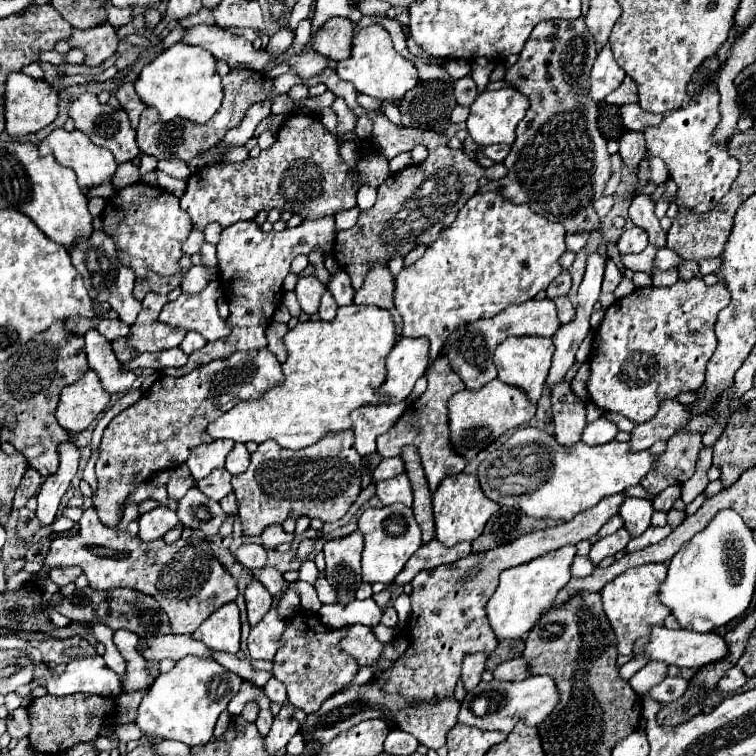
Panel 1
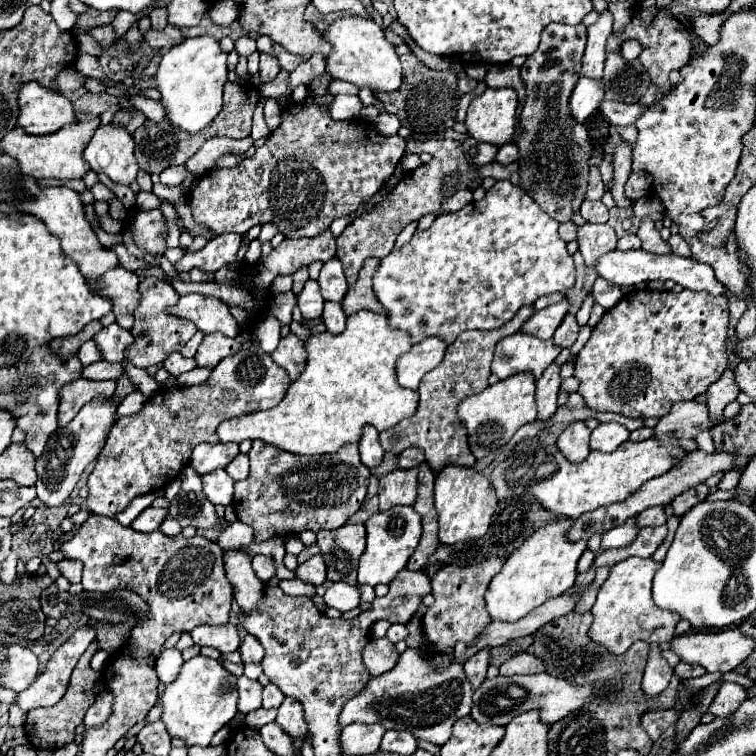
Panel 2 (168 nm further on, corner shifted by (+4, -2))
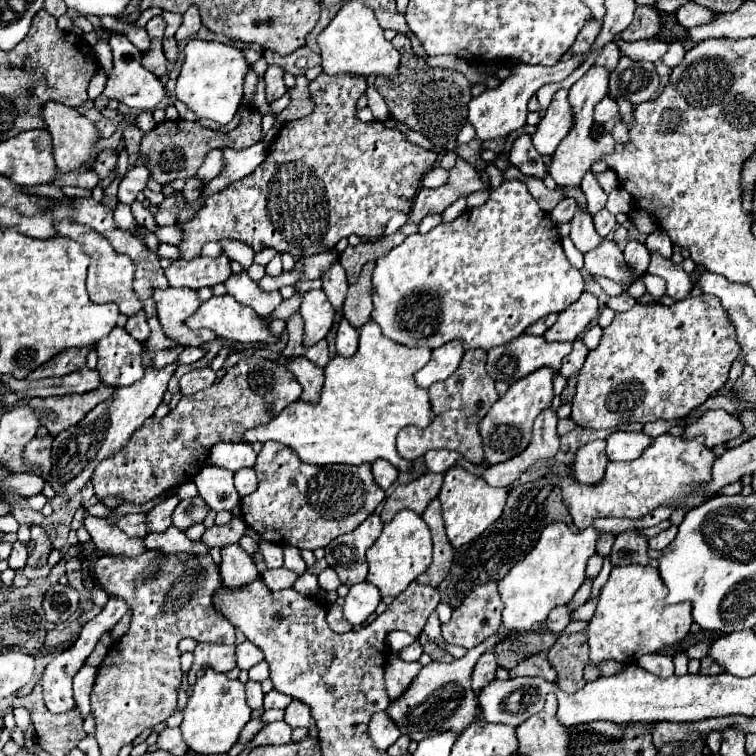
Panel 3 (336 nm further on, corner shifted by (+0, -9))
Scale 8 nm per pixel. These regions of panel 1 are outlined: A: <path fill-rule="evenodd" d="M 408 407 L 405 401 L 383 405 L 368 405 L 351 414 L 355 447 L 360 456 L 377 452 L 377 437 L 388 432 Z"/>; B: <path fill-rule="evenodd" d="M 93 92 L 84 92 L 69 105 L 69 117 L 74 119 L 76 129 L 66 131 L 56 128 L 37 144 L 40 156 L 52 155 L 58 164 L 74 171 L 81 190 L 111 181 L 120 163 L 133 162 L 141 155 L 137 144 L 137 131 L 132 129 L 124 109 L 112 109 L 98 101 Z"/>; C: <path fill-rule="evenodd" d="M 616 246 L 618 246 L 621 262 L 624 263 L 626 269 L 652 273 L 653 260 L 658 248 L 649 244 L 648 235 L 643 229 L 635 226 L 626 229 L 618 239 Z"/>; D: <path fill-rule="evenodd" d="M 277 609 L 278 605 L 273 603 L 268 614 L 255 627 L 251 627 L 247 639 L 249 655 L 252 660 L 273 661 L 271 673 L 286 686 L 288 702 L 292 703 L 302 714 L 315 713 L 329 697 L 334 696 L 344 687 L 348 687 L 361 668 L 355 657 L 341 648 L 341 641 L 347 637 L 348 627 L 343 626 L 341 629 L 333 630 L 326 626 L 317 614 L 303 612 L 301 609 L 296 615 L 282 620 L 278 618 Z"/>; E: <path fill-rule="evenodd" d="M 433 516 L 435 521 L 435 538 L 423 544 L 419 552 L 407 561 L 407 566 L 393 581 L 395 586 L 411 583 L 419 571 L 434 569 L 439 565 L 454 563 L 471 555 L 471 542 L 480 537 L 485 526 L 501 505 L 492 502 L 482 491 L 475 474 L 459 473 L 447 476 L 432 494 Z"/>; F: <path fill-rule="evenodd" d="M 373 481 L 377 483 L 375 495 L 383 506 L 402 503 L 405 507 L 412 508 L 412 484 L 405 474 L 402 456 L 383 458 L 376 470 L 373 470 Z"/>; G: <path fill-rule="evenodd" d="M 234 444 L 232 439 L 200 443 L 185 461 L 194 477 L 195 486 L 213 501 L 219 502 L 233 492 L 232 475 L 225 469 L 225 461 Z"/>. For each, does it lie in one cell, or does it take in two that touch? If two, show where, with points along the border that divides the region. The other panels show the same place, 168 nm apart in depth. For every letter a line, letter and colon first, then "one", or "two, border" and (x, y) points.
A: one
B: two, border (76, 129), (83, 132), (96, 145), (104, 146), (118, 165)
C: two, border (649, 244), (639, 253), (621, 254)
D: two, border (284, 620), (283, 630), (280, 635), (281, 643), (273, 656), (273, 660)
E: two, border (435, 538), (448, 546), (460, 541), (470, 542)
F: two, border (404, 474), (395, 474), (376, 482)
G: two, border (224, 468), (216, 468), (195, 482)

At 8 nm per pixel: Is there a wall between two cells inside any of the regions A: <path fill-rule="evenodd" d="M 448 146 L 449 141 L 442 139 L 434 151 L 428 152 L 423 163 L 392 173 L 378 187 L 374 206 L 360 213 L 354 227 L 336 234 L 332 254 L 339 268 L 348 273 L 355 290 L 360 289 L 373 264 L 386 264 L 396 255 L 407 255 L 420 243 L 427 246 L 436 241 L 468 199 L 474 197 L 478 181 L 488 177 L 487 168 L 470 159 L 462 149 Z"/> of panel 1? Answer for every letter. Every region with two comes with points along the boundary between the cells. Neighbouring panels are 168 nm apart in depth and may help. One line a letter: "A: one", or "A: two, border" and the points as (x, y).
A: one

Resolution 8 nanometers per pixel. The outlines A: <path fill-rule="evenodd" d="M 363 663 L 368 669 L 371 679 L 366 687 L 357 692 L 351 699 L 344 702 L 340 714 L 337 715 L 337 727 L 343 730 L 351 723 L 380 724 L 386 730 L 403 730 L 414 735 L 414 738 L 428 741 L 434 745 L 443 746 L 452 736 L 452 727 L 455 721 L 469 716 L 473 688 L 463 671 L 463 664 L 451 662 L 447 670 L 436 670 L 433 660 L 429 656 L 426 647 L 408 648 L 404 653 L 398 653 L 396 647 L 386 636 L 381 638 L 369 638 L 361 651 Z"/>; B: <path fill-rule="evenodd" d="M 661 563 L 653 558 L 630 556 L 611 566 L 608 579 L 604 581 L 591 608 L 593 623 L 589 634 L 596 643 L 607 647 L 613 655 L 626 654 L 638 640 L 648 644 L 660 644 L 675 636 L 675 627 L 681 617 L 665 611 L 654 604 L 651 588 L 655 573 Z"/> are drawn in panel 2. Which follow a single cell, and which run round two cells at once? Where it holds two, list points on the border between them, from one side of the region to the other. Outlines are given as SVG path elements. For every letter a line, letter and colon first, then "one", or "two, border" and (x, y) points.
A: two, border (401, 653), (392, 668), (371, 677)
B: one

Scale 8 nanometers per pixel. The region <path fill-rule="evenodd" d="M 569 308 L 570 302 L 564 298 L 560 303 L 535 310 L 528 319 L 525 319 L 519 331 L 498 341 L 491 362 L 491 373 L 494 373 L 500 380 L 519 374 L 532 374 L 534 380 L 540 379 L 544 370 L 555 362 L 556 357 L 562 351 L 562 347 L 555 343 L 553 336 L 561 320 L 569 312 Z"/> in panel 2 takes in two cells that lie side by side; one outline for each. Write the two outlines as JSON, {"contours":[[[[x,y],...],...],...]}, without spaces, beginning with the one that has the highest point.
{"contours":[[[[564,298],[560,303],[535,310],[528,319],[525,319],[519,330],[525,335],[532,335],[540,340],[552,339],[561,320],[569,312],[569,308],[570,302]]],[[[519,330],[498,341],[491,373],[500,380],[519,374],[532,374],[534,380],[538,380],[544,370],[555,362],[560,351],[562,347],[555,343],[554,338],[540,340]]]]}

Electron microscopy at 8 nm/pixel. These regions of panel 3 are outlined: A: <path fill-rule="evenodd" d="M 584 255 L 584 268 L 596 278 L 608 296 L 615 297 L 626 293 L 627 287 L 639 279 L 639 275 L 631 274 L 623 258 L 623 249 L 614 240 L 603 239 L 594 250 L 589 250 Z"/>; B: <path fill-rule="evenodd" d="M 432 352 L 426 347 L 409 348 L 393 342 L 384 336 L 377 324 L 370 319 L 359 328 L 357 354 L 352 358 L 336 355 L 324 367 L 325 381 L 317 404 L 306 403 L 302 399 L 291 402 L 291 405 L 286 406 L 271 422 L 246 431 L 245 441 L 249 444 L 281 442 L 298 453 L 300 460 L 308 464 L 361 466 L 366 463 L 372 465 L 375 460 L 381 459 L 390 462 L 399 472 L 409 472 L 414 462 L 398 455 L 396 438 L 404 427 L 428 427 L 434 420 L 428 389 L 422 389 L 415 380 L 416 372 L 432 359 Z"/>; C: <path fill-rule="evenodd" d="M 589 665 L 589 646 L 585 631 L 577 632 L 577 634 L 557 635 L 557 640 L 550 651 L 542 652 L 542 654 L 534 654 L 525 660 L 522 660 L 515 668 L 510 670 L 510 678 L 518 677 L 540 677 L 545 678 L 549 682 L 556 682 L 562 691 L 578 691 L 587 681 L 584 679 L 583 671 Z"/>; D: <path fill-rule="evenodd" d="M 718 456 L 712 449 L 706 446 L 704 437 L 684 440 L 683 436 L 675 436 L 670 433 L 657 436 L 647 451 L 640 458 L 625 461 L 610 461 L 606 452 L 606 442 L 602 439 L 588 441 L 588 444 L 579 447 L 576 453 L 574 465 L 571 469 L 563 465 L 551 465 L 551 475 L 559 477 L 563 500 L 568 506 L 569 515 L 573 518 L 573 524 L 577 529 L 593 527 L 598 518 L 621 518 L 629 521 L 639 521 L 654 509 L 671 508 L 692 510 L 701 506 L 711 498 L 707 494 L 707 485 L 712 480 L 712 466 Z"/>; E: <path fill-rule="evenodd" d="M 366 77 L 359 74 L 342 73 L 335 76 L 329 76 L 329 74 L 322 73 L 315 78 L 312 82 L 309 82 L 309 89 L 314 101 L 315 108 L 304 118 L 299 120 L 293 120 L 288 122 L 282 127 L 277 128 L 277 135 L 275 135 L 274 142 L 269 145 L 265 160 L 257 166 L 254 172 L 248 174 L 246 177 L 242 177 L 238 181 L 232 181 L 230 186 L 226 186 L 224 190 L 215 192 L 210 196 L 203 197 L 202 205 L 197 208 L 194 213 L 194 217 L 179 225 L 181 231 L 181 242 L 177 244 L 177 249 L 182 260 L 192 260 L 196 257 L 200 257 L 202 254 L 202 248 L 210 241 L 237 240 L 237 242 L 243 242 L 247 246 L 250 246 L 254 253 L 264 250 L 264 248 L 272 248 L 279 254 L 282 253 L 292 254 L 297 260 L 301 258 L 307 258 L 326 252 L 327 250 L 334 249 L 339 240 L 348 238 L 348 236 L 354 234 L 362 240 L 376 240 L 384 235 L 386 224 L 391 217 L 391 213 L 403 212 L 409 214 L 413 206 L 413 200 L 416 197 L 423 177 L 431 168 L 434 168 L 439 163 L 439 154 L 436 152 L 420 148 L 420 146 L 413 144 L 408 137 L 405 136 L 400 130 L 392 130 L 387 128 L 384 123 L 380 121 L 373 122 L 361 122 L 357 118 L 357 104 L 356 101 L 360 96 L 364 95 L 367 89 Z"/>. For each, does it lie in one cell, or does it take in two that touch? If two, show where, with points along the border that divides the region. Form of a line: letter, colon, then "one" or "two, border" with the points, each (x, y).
A: two, border (599, 277), (603, 275), (615, 282), (622, 283), (626, 287)
B: one
C: two, border (546, 652), (545, 658), (555, 669), (555, 681)
D: two, border (611, 461), (606, 466), (603, 478), (593, 485), (581, 484), (574, 478), (571, 469)
E: one

